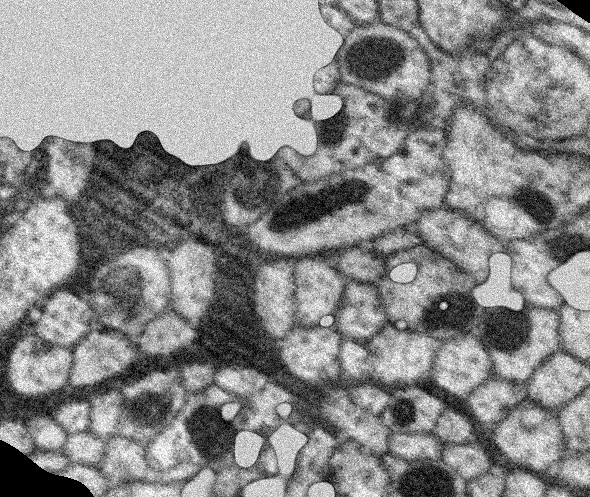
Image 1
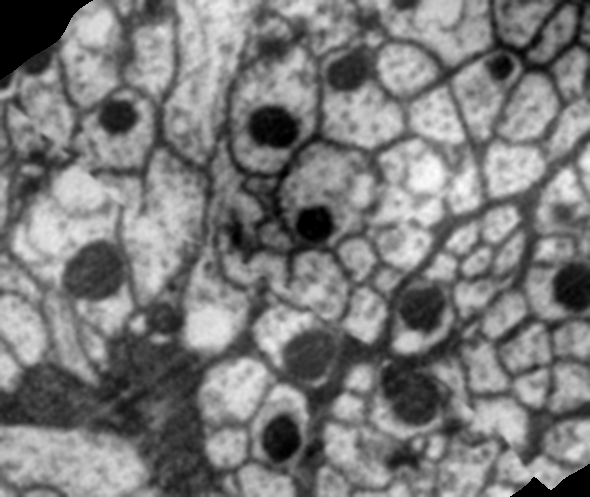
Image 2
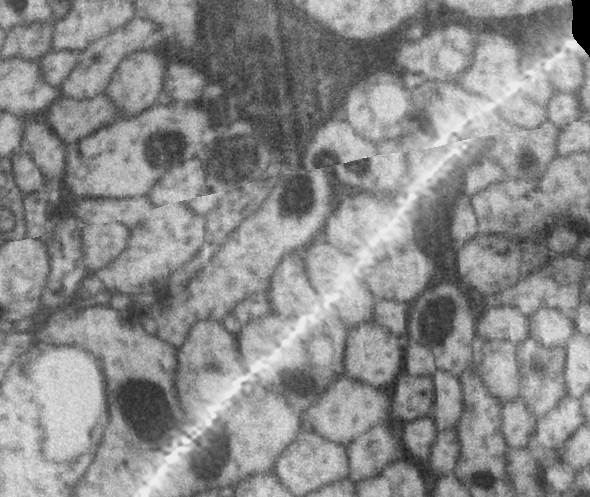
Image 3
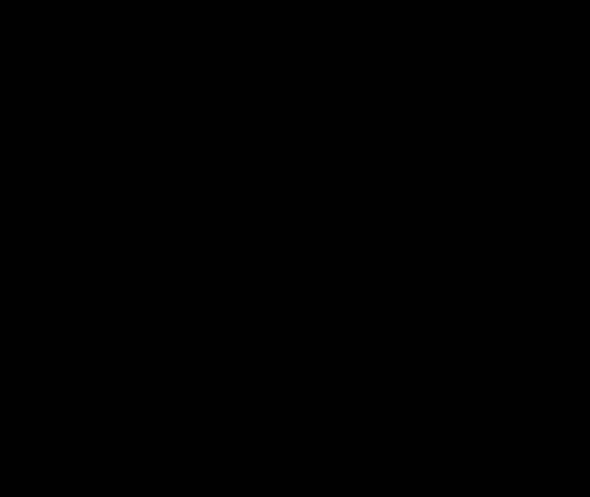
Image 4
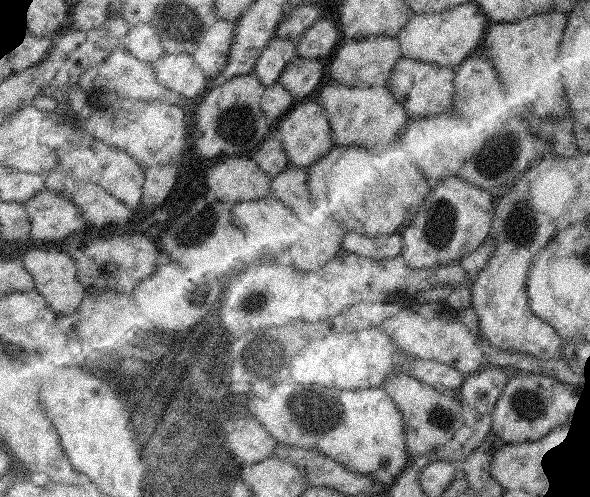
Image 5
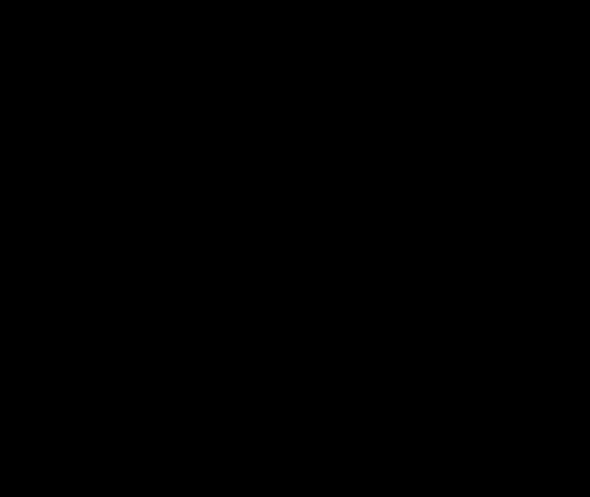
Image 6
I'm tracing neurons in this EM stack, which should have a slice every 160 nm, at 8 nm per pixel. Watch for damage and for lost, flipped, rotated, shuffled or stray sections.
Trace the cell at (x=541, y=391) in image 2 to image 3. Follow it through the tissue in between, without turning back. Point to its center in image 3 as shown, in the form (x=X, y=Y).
(x=550, y=328)

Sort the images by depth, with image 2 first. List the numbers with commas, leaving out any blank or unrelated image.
2, 5, 3, 1

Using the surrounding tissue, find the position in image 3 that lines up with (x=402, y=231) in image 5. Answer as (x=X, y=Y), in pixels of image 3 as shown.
(x=231, y=326)

